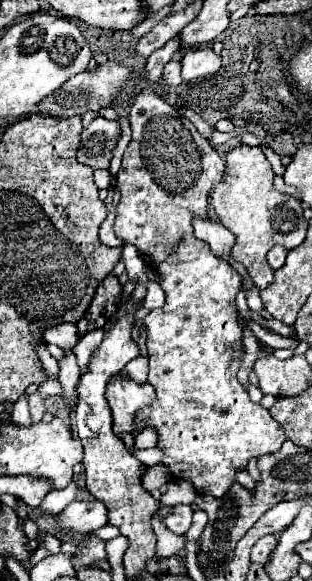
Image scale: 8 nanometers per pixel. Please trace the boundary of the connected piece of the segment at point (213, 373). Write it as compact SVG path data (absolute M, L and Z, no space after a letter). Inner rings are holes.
M173 38L169 40L163 48L159 48L157 52L153 52L149 58L147 58L147 86L137 94L135 98L135 104L131 106L131 112L129 112L129 124L131 124L131 130L133 130L133 140L131 144L127 146L125 154L123 154L123 166L119 170L119 176L117 176L117 188L121 192L121 200L117 204L117 216L115 216L115 234L117 238L121 238L125 244L133 244L137 246L137 250L141 254L147 256L147 260L151 262L151 266L157 270L157 274L161 276L161 288L165 290L165 306L163 308L157 308L157 310L151 310L145 318L143 318L143 324L147 328L147 340L145 340L145 346L147 346L147 356L149 356L149 384L157 390L157 400L149 406L149 408L143 408L139 414L137 414L137 420L141 420L141 424L145 426L155 426L157 428L157 436L159 436L159 448L165 450L165 456L163 456L163 464L169 466L171 474L175 478L183 478L183 480L189 480L197 492L201 494L209 494L209 496L225 496L229 486L235 482L235 472L239 468L245 468L247 466L247 460L249 458L257 458L257 456L263 456L263 454L273 454L281 448L281 444L285 442L285 432L283 428L271 418L269 410L263 408L261 404L253 404L249 400L249 394L247 390L239 384L237 380L237 370L243 362L243 332L241 332L241 324L239 324L239 312L237 312L237 306L235 306L235 298L237 294L241 292L241 276L231 268L229 262L223 262L219 258L213 256L213 252L209 250L209 246L203 242L203 240L197 240L193 236L193 220L195 218L209 218L207 216L207 198L209 198L209 192L213 186L217 186L223 178L223 172L225 172L225 162L221 160L219 152L207 142L207 138L203 138L199 134L199 130L185 118L179 114L177 108L173 108L171 104L167 104L159 92L157 92L157 86L161 84L161 72L163 72L163 66L171 60L171 56L177 52L179 48L179 38Z

